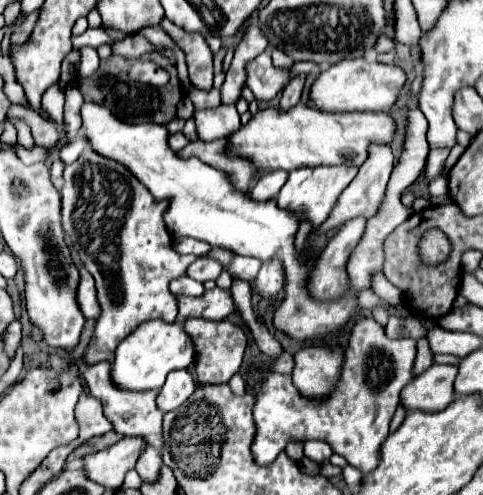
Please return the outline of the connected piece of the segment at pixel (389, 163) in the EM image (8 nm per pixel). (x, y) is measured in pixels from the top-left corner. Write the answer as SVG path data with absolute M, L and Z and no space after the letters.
M372 142L370 148L368 148L368 158L364 160L364 164L360 166L358 174L354 176L354 180L342 190L342 194L338 196L328 220L318 226L314 230L314 234L326 234L330 228L336 228L336 226L342 226L344 222L356 218L356 216L364 216L364 218L370 218L376 214L376 208L380 206L380 200L384 196L384 188L388 184L388 178L390 178L390 172L392 172L392 166L394 166L394 156L392 156L392 148L388 144L378 144L378 142Z

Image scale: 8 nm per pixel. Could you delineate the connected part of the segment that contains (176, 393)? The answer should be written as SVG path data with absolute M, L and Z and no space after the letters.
M174 370L168 374L166 384L158 390L156 404L162 412L170 412L178 408L182 402L186 402L194 388L196 388L194 380L186 370Z

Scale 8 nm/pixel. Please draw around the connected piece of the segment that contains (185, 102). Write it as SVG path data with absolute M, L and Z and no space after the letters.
M184 95L184 98L179 103L176 115L177 117L182 118L184 120L193 118L194 106L188 95Z

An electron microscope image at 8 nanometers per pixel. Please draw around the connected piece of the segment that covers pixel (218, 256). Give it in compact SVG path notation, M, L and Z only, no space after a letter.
M212 248L206 256L208 256L208 258L212 258L212 260L218 260L224 268L228 268L228 266L230 266L230 262L234 260L234 256L236 256L236 254L228 252L226 248Z

